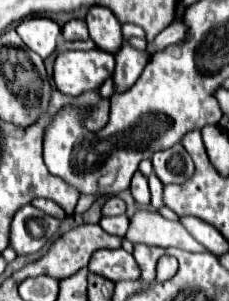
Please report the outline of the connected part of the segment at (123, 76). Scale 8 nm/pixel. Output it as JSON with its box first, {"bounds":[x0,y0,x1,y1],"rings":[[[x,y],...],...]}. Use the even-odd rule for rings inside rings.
{"bounds":[113,42,149,94],"rings":[[[123,42],[123,48],[119,54],[115,54],[115,72],[113,72],[113,94],[127,92],[139,74],[143,72],[145,64],[149,62],[147,52],[131,48],[127,42]]]}

